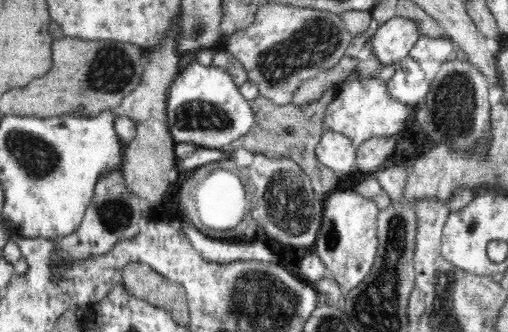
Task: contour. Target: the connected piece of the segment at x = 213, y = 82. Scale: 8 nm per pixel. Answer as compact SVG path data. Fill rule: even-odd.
M194 60L175 78L169 89L166 107L168 128L175 143L192 143L198 148L223 150L231 146L235 139L251 131L251 127L255 125L255 116L251 110L252 101L240 93L240 87L225 69L205 67Z

